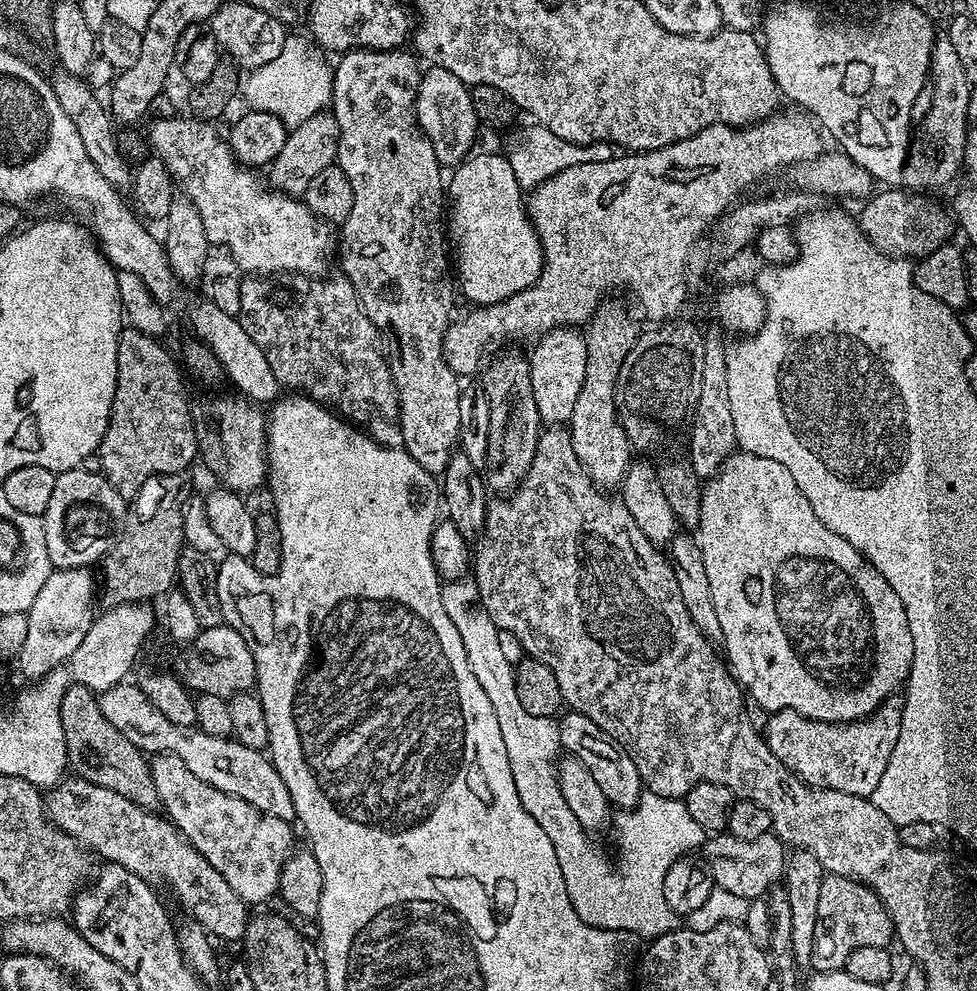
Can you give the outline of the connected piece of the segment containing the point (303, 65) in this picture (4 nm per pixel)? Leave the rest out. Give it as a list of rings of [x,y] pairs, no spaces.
[[[288,34],[278,58],[247,73],[248,81],[243,81],[242,96],[252,103],[249,105],[253,109],[274,114],[292,126],[317,116],[331,105],[334,71],[333,65],[327,64],[320,55],[321,49],[314,46],[311,39],[303,40],[300,36]]]

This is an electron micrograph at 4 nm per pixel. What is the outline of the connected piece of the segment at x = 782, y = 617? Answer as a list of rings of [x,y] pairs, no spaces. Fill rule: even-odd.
[[[737,450],[731,453],[719,465],[715,475],[703,485],[700,493],[698,543],[702,550],[702,562],[706,562],[706,578],[710,578],[710,594],[714,594],[714,610],[718,610],[718,622],[722,626],[722,652],[726,663],[732,675],[746,689],[747,695],[751,699],[753,696],[765,708],[765,713],[789,708],[811,720],[821,720],[827,724],[851,724],[871,716],[885,700],[901,691],[914,658],[914,638],[906,622],[902,598],[894,594],[894,586],[890,586],[890,582],[878,574],[876,567],[857,548],[850,546],[846,538],[826,527],[822,518],[814,514],[814,506],[800,491],[791,468],[782,462],[774,462],[774,458],[762,458],[753,452]]]

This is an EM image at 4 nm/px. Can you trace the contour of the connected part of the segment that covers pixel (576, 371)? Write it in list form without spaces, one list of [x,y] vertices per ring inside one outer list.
[[[561,326],[544,333],[535,344],[536,349],[528,360],[534,386],[534,402],[545,425],[560,426],[571,421],[574,402],[578,402],[578,394],[582,394],[582,382],[586,378],[588,342],[583,331],[572,326]]]

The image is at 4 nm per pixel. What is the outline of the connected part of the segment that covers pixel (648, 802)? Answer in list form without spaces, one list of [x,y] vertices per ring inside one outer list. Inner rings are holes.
[[[644,794],[635,808],[620,814],[622,816],[616,820],[620,868],[615,868],[602,853],[592,849],[589,833],[578,818],[568,816],[570,807],[564,808],[560,800],[528,800],[528,804],[532,804],[532,812],[548,812],[548,816],[540,816],[540,820],[544,820],[544,830],[550,834],[550,842],[558,854],[566,894],[570,894],[570,902],[582,922],[593,924],[595,928],[625,928],[647,938],[662,936],[677,927],[676,912],[666,906],[662,866],[667,865],[670,858],[689,853],[686,851],[690,848],[699,849],[706,840],[706,833],[694,822],[683,799]]]

